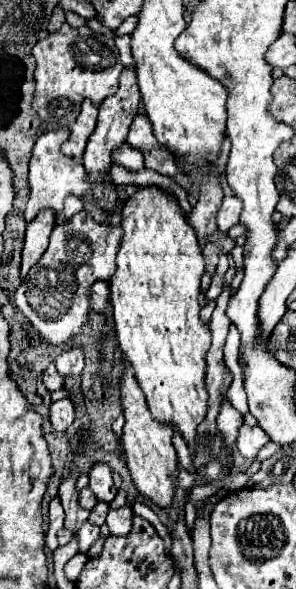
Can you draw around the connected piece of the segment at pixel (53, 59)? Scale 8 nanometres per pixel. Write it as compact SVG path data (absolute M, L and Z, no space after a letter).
M64 22L60 30L36 42L32 56L36 58L34 110L44 122L60 122L66 128L78 118L84 98L90 98L92 104L98 106L104 98L116 94L124 70L114 38L98 34L88 26L72 28L68 22Z

